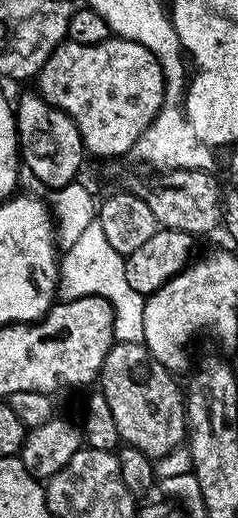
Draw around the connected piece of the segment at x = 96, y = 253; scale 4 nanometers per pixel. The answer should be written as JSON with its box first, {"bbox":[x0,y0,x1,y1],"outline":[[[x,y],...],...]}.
{"bbox":[58,219,146,343],"outline":[[[95,219],[89,223],[83,234],[79,236],[73,247],[64,250],[58,268],[58,298],[63,301],[77,300],[84,296],[101,296],[113,307],[113,335],[120,343],[142,343],[143,337],[143,309],[146,298],[135,292],[128,284],[125,258],[109,244],[101,223]]]}

